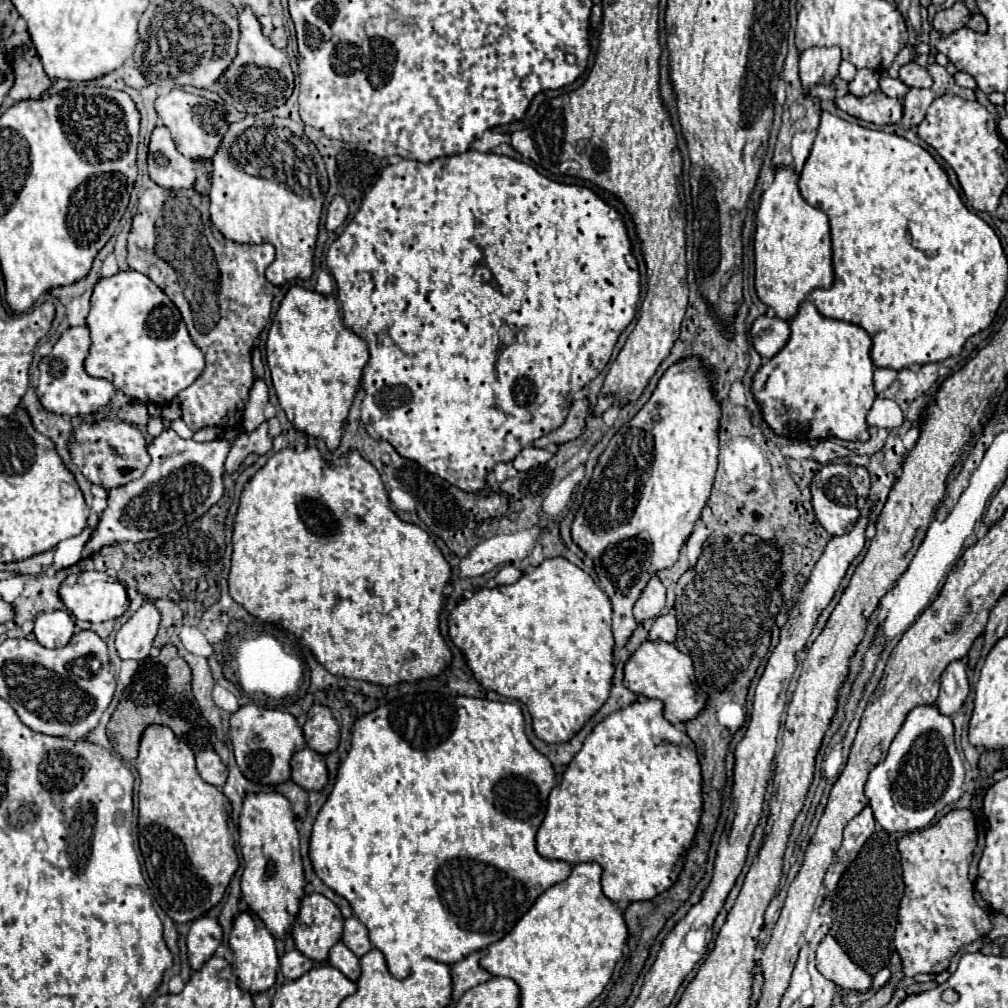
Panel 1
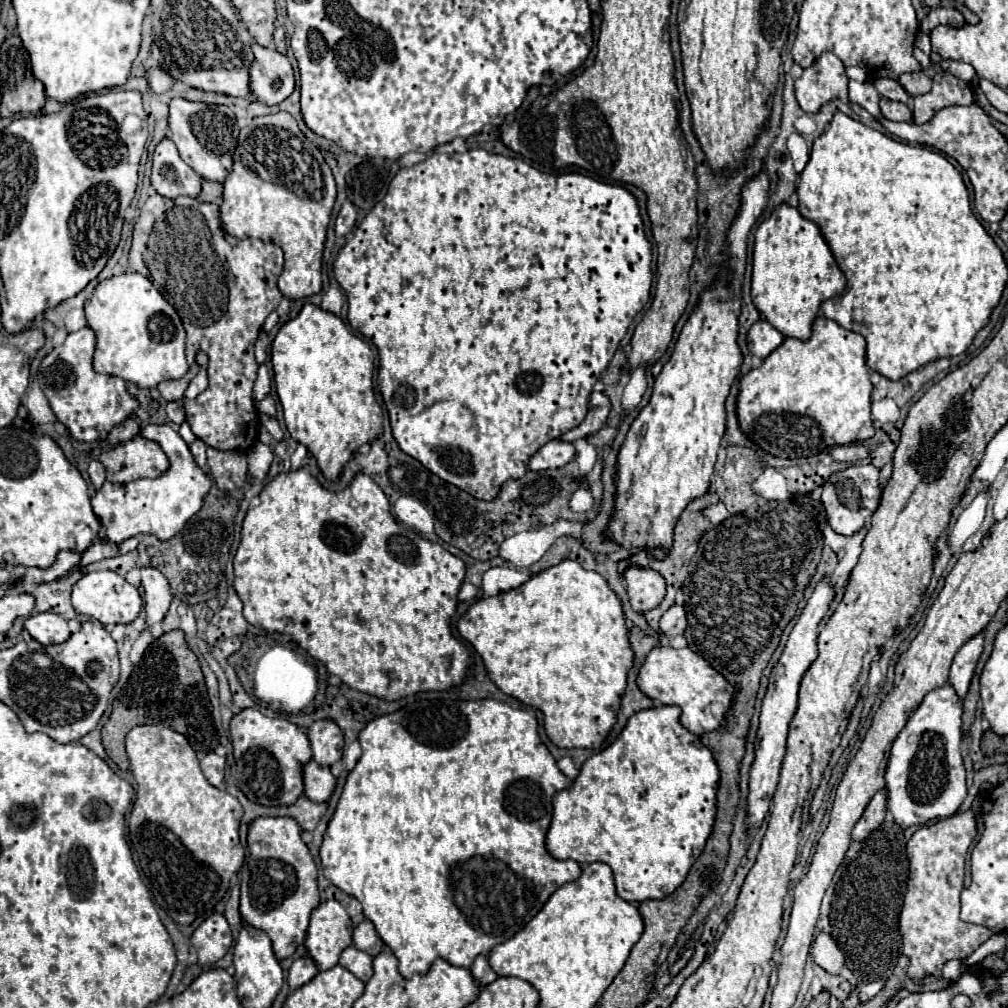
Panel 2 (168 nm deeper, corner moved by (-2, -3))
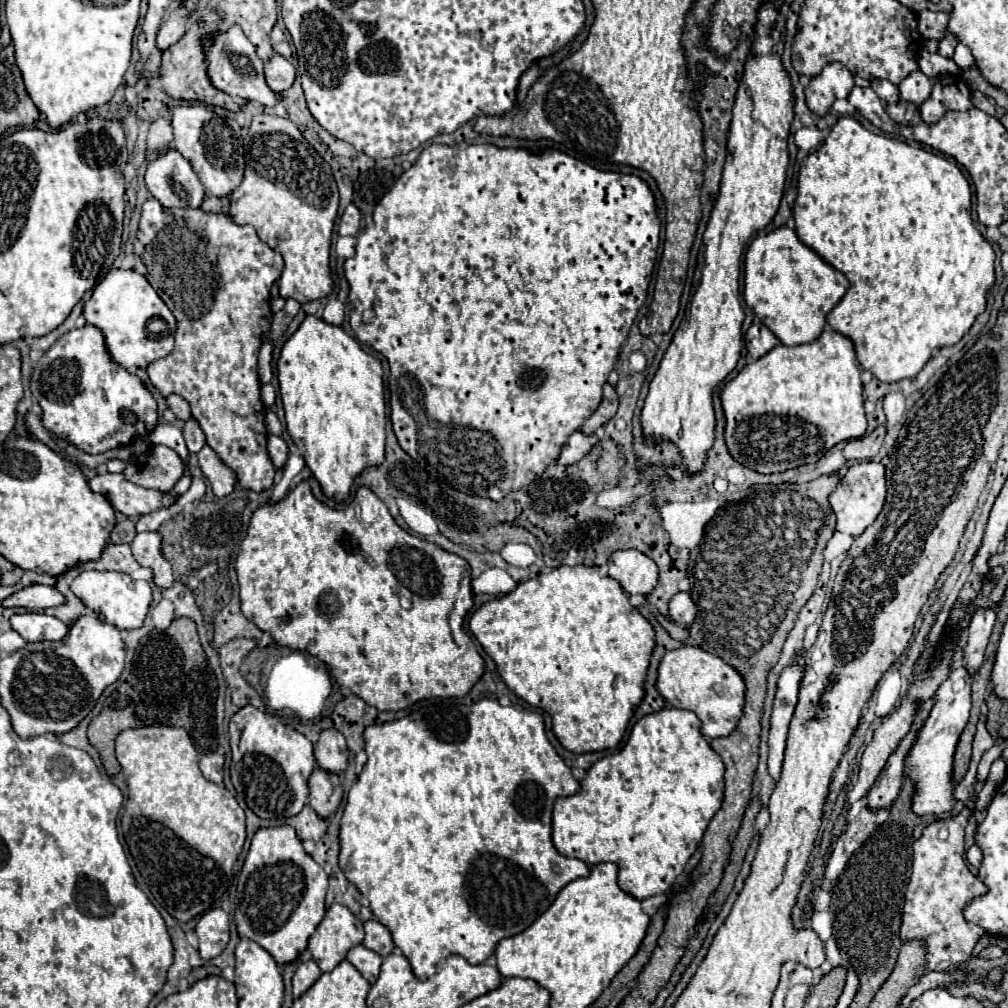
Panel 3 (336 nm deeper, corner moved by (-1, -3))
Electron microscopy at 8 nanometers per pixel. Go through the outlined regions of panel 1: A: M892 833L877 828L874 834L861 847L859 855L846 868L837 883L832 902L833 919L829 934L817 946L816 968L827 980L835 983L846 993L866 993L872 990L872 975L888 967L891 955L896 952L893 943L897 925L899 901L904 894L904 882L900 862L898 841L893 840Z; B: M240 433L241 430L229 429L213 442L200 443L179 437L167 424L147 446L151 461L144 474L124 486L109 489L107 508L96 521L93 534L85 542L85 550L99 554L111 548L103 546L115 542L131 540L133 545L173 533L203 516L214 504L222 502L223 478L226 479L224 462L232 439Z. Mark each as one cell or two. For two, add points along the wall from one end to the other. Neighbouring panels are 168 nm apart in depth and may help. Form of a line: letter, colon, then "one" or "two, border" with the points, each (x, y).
A: two, border (829, 933), (848, 957), (871, 975)
B: one

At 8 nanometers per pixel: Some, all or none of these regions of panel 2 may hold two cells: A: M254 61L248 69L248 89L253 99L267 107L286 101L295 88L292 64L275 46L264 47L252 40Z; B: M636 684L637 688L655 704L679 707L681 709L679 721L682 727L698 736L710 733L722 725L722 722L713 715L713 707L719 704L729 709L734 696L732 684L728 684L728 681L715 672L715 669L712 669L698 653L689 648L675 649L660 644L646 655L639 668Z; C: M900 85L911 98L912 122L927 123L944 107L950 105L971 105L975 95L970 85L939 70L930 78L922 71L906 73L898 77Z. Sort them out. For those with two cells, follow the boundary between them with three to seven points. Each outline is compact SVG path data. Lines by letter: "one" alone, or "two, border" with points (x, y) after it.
A: one
B: one
C: two, border (932, 78), (931, 87), (926, 92), (911, 98)

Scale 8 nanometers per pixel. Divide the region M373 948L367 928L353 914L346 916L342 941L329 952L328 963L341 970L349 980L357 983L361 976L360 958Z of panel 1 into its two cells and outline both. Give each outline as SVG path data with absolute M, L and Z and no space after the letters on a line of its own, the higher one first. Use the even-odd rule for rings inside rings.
M353 914L346 916L342 942L355 956L358 956L359 959L373 948L365 924Z
M342 941L337 942L329 952L328 963L341 970L349 980L357 983L361 976L360 959Z

